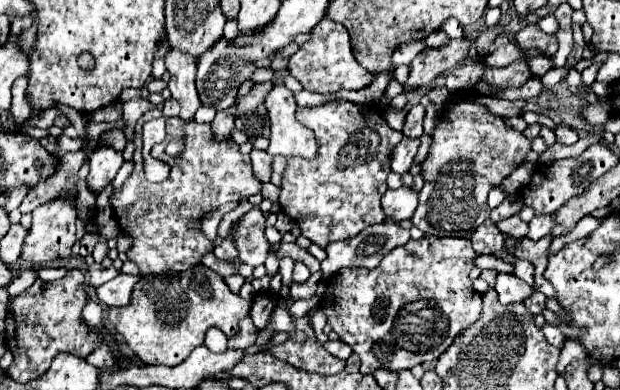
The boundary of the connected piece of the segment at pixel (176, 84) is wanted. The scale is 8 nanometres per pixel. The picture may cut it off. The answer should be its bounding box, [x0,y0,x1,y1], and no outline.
[166,49,200,119]

